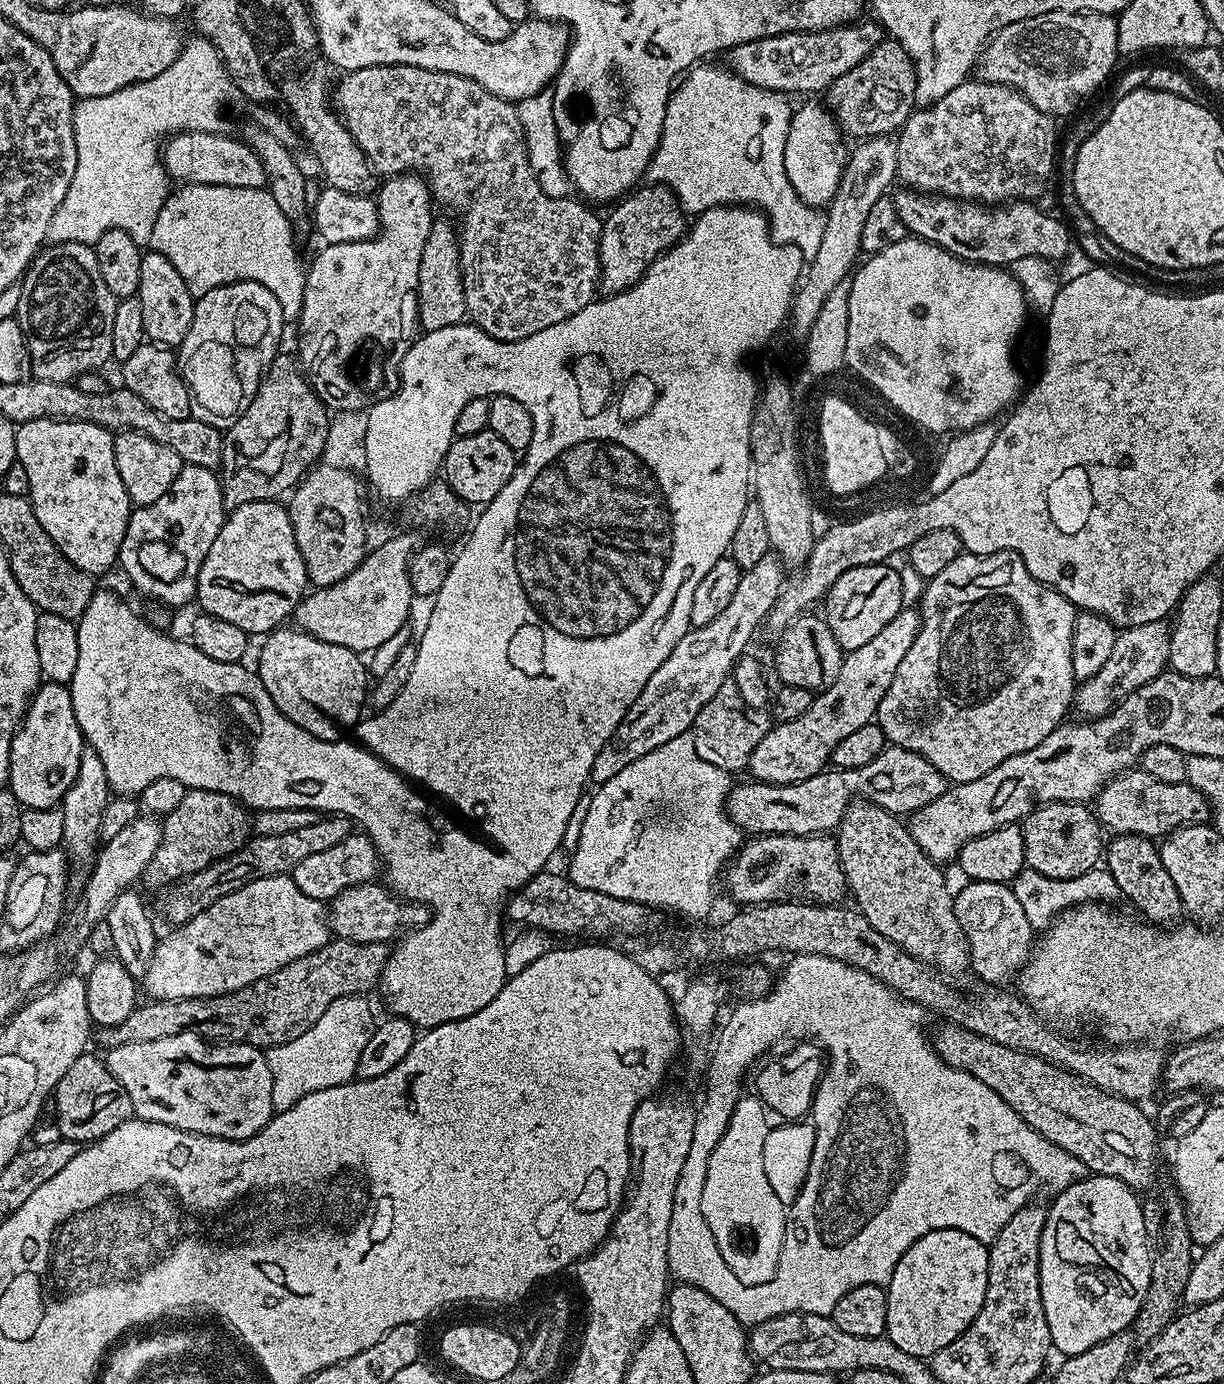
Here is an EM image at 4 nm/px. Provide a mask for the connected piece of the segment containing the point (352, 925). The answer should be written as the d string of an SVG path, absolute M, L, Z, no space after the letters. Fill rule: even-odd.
M369 882L353 888L342 890L330 901L330 928L339 939L358 942L359 944L383 944L391 941L391 936L403 924L423 926L430 919L430 912L423 903L404 902L399 899L383 883Z

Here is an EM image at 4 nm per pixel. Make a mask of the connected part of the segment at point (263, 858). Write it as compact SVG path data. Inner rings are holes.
M328 814L318 822L310 826L302 826L302 830L290 830L290 834L281 836L257 836L253 835L234 854L230 854L215 862L208 868L198 870L192 876L186 876L182 880L169 884L159 893L160 901L156 908L160 916L165 920L166 925L175 926L184 924L212 906L216 899L223 895L238 890L255 879L266 878L267 876L280 873L291 873L302 858L309 854L322 854L322 850L330 850L330 846L338 846L346 837L353 835L354 824L343 814Z

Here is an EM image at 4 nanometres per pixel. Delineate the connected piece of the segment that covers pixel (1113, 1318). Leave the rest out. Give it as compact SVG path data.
M1089 1174L1083 1180L1073 1180L1057 1192L1060 1193L1056 1201L1047 1205L1040 1238L1040 1293L1046 1326L1050 1326L1052 1348L1067 1358L1131 1329L1142 1306L1142 1298L1146 1298L1146 1286L1150 1286L1150 1250L1142 1201L1121 1180Z

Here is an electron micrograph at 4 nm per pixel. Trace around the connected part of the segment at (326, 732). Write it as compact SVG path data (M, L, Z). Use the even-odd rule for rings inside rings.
M281 626L276 631L267 633L263 640L258 675L262 686L266 686L270 698L274 698L274 706L278 706L278 710L286 718L290 718L290 722L302 726L302 730L323 740L341 739L343 732L340 731L343 728L355 729L362 719L360 703L365 703L370 691L369 669L361 653L346 646L334 646L330 642L322 642L311 636L309 632L299 631L292 626Z

